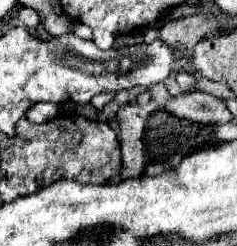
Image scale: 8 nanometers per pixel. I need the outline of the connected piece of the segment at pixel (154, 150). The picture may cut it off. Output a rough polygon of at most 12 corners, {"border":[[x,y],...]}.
{"border":[[157,111],[145,159],[165,163],[199,151],[199,123]]}

